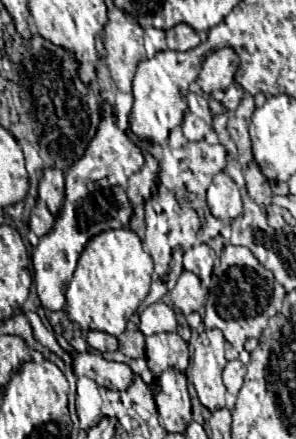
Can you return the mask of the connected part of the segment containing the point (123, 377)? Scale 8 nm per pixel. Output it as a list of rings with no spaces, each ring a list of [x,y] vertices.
[[[56,336],[57,341],[61,344],[61,348],[65,348],[67,352],[71,352],[73,356],[73,368],[77,376],[87,376],[91,380],[95,380],[99,386],[109,388],[109,390],[127,390],[133,380],[137,378],[137,374],[127,366],[127,364],[119,364],[119,362],[107,362],[103,356],[95,356],[89,352],[75,352],[69,342],[62,336]]]

